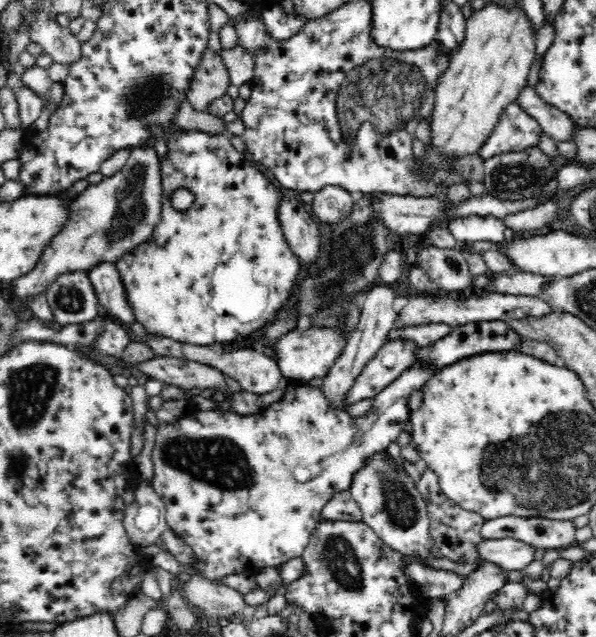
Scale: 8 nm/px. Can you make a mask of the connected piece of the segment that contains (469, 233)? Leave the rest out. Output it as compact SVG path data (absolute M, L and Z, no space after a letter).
M486 216L458 218L447 222L449 232L459 245L478 242L478 240L501 243L504 240L505 225L503 220Z

